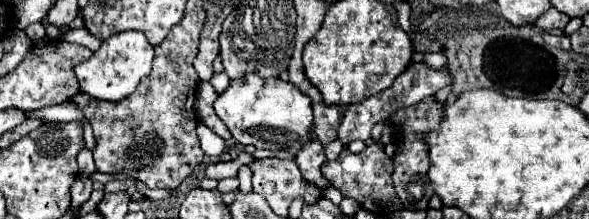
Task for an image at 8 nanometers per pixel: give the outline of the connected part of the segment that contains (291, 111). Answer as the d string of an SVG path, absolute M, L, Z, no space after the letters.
M247 72L239 80L231 80L227 90L213 102L217 116L231 130L239 144L253 144L255 148L287 150L297 154L313 128L311 98L305 96L295 84L281 78L263 78L257 72Z

